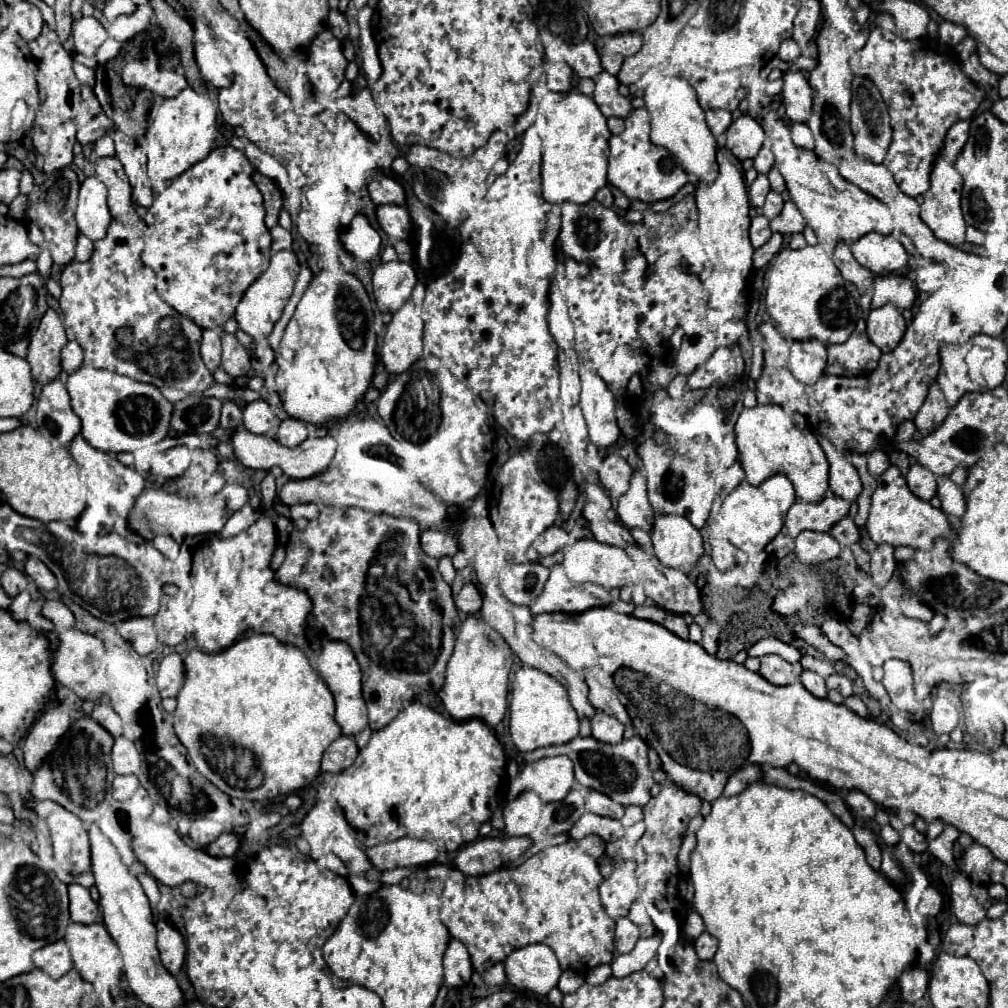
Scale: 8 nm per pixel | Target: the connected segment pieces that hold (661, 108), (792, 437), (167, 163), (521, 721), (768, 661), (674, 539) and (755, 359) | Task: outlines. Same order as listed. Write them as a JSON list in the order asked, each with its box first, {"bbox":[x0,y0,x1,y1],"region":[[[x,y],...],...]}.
[{"bbox":[644,76,718,182],"region":[[[662,76],[654,80],[648,88],[644,88],[644,102],[652,118],[650,142],[656,146],[668,148],[672,154],[676,154],[688,174],[698,176],[706,182],[712,182],[718,174],[716,162],[714,162],[716,140],[704,122],[704,110],[700,108],[692,86],[684,78]]]},{"bbox":[732,404,828,500],"region":[[[754,404],[740,408],[732,422],[732,436],[738,450],[738,464],[750,484],[760,484],[774,472],[786,474],[802,500],[818,500],[828,486],[828,462],[817,435],[797,426],[790,414],[776,404]]]},{"bbox":[142,86,218,180],"region":[[[184,86],[180,94],[164,98],[160,104],[154,104],[152,126],[148,136],[142,140],[146,154],[146,166],[154,180],[172,180],[180,176],[188,166],[194,166],[200,158],[212,150],[216,140],[218,103],[208,93],[198,92],[190,86]]]},{"bbox":[509,666,580,752],"region":[[[522,666],[516,670],[509,696],[509,731],[514,746],[520,752],[530,752],[538,746],[562,744],[578,736],[580,716],[570,704],[570,698],[560,682],[542,670]]]},{"bbox":[760,654,794,684],"region":[[[770,654],[770,656],[762,656],[762,668],[760,668],[760,674],[772,682],[772,684],[792,684],[794,682],[794,674],[792,674],[792,668],[790,664],[786,664],[786,660]]]},{"bbox":[652,514,702,568],"region":[[[656,514],[656,522],[652,522],[652,552],[656,554],[656,558],[672,568],[688,568],[692,566],[700,552],[702,552],[702,534],[698,528],[692,526],[692,522],[688,522],[688,518],[684,518],[682,514]]]},{"bbox":[749,345,762,380],"region":[[[755,345],[752,353],[752,365],[749,372],[749,376],[756,380],[760,376],[760,370],[762,370],[762,346]]]}]

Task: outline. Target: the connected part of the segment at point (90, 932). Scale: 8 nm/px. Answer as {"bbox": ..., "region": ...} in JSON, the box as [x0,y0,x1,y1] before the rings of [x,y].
{"bbox":[64,924,126,990],"region":[[[70,924],[64,940],[66,940],[66,944],[72,952],[74,968],[84,980],[100,982],[102,988],[108,988],[108,990],[112,990],[114,986],[126,986],[126,978],[122,974],[120,950],[118,950],[118,946],[114,944],[114,940],[110,938],[108,930],[102,924],[90,924],[90,926]]]}

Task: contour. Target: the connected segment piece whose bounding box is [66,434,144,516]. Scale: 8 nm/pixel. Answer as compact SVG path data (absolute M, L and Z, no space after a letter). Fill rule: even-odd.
M76 434L76 438L72 438L72 442L68 442L66 448L68 448L68 452L72 454L72 458L76 460L80 480L88 486L88 490L92 490L94 494L104 496L104 498L110 502L110 506L112 506L120 516L126 516L128 510L132 508L134 498L144 490L144 478L142 478L142 474L140 474L138 470L122 464L116 456L92 448L80 434Z

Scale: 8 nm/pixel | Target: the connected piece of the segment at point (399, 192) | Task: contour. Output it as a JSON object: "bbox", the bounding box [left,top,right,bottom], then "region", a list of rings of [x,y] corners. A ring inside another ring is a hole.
{"bbox":[366,176,404,204],"region":[[[372,176],[368,180],[366,190],[368,190],[374,204],[388,204],[388,202],[402,202],[404,200],[402,186],[388,176]]]}

